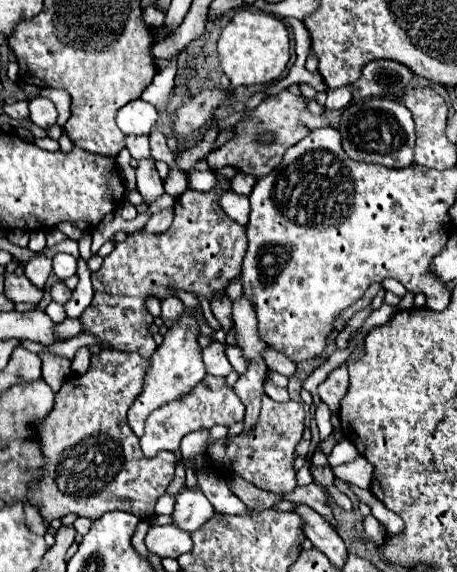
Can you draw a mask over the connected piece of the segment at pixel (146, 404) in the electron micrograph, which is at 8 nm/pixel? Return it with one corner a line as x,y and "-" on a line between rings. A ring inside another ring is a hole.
185,311
185,317
179,319
165,333
163,345
159,345
151,357
151,365
145,375
145,387
127,411
129,425
137,437
143,435
145,419
155,411
155,407
163,407
165,403
181,399
189,389
193,389
205,377
205,367
201,363
201,347
197,343
197,337
199,337
199,325
197,325
197,319
189,311

